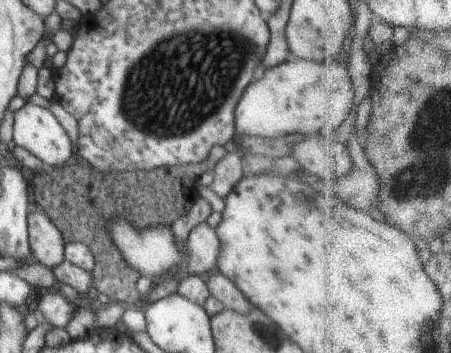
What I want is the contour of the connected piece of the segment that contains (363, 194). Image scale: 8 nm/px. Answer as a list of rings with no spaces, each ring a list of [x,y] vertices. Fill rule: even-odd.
[[[358,140],[358,150],[351,150],[354,169],[337,182],[336,192],[356,208],[372,208],[380,206],[382,193],[382,178],[376,171],[376,166],[368,158],[367,143],[365,140]]]

